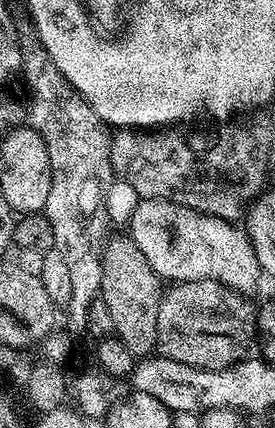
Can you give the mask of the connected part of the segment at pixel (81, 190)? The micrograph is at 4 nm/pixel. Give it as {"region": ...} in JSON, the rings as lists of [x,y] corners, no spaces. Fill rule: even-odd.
{"region":[[[39,45],[33,47],[23,50],[21,74],[23,79],[28,81],[28,89],[32,95],[28,107],[27,122],[42,137],[50,156],[51,185],[42,213],[50,221],[50,229],[54,229],[55,250],[59,251],[61,257],[65,259],[70,272],[70,305],[66,309],[68,327],[72,331],[84,333],[88,330],[90,305],[94,305],[94,301],[100,298],[104,245],[110,235],[110,230],[108,231],[108,201],[112,183],[114,184],[115,180],[110,161],[112,133],[108,125],[94,113],[87,101],[58,72],[57,66],[50,60],[44,48]]]}

